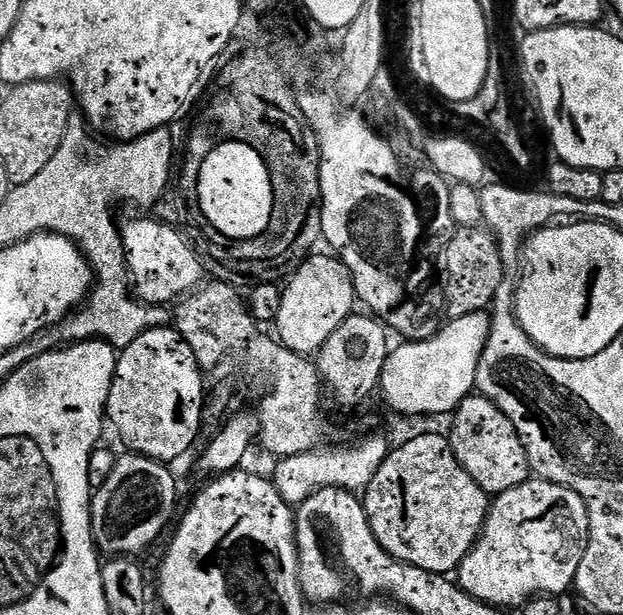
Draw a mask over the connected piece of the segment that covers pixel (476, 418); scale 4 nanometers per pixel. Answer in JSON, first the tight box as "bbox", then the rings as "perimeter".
{"bbox":[447,394,531,498],"perimeter":[[[470,394],[457,411],[452,413],[453,429],[447,432],[449,444],[453,447],[455,458],[479,482],[479,486],[490,497],[496,498],[500,492],[511,490],[530,479],[531,469],[527,450],[507,414],[499,410],[495,402],[480,394]]]}

